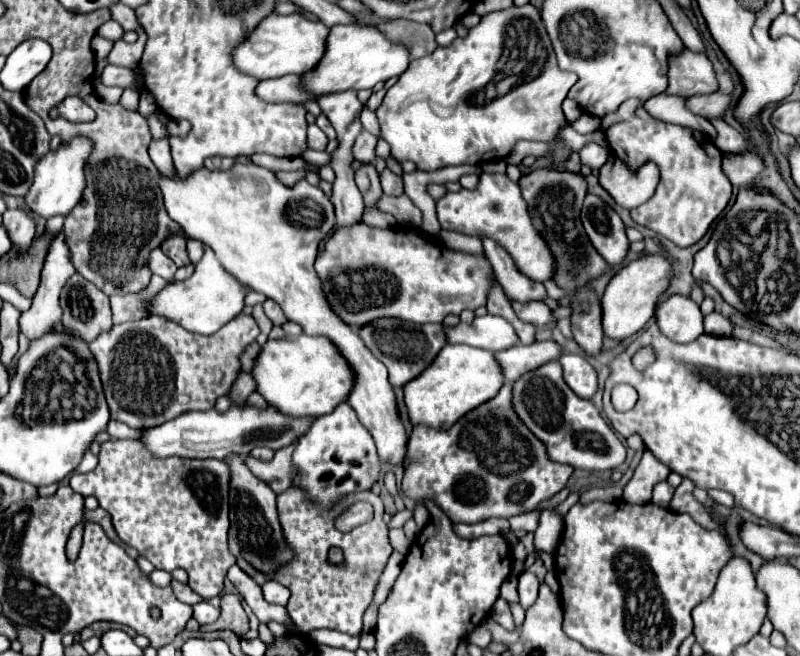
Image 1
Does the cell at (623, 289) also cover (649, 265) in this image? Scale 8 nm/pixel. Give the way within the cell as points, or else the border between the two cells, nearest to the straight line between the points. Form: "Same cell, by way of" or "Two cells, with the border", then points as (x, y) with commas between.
Same cell, by way of (635, 277)

